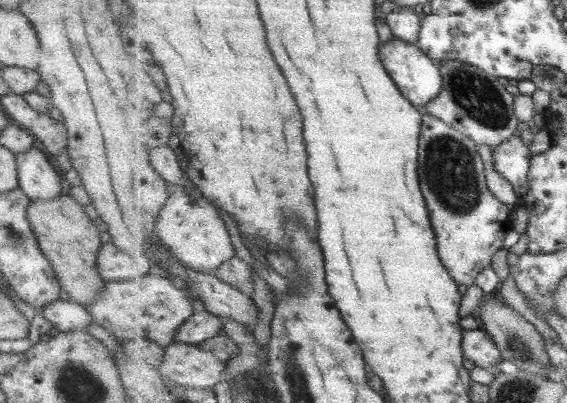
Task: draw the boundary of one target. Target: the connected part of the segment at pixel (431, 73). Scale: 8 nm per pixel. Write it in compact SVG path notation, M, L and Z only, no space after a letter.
M396 37L387 43L381 42L380 55L381 60L384 61L385 68L388 68L389 74L396 81L405 98L424 114L427 104L435 100L444 87L444 76L440 65L437 65L432 57L416 45L411 45Z

